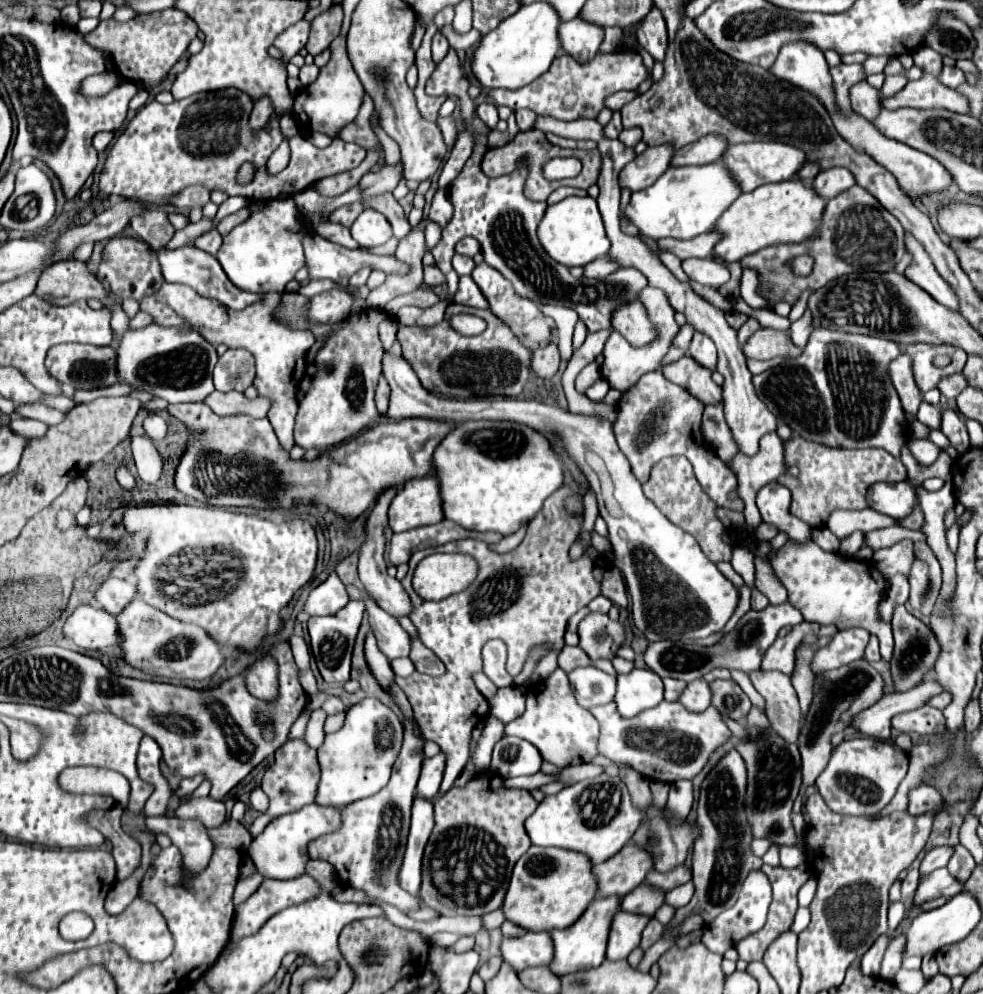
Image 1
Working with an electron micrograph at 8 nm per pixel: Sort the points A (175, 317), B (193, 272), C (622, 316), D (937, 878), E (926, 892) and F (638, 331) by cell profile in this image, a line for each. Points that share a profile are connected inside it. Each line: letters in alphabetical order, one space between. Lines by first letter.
A
B
C F
D E

